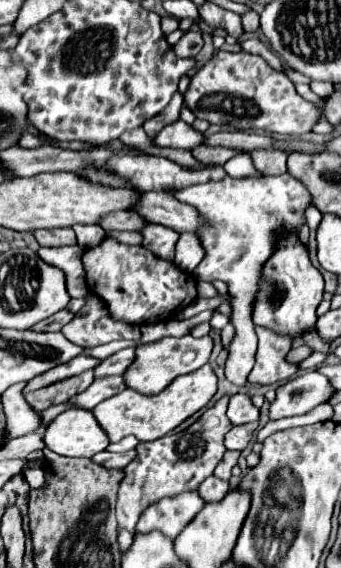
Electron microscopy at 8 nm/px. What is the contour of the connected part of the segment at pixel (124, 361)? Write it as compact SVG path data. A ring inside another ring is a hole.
M135 348L119 350L117 354L113 354L111 358L103 360L95 368L95 376L115 376L115 374L123 374L131 366L133 360L135 360Z

